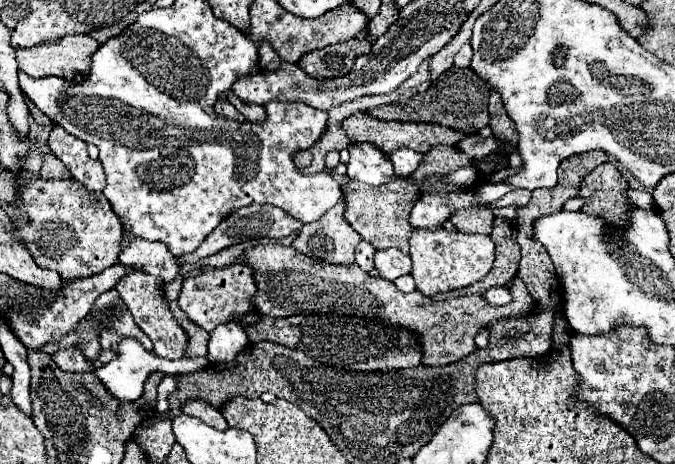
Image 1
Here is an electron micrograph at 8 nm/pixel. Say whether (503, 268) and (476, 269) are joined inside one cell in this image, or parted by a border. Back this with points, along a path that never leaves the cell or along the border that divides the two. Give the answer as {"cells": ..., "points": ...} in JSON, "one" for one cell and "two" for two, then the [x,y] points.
{"cells":"two","points":[[431,297],[452,290],[466,288],[487,275],[487,272],[493,267],[496,256],[495,243],[490,235]]}

